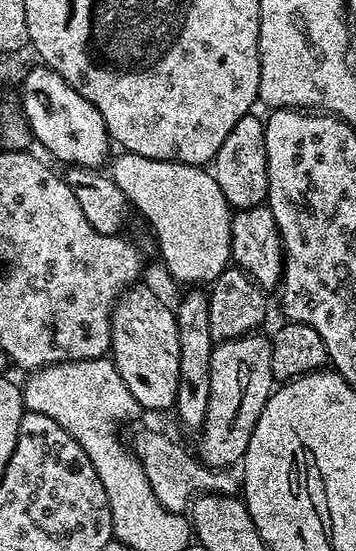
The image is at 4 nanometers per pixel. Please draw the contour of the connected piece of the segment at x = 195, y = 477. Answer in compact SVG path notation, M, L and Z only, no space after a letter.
M160 432L138 433L134 451L142 470L146 470L146 478L150 478L154 498L158 498L158 502L162 502L162 506L171 512L183 513L197 494L232 494L237 491L238 480L231 476L231 471L205 466L195 455L190 456Z

